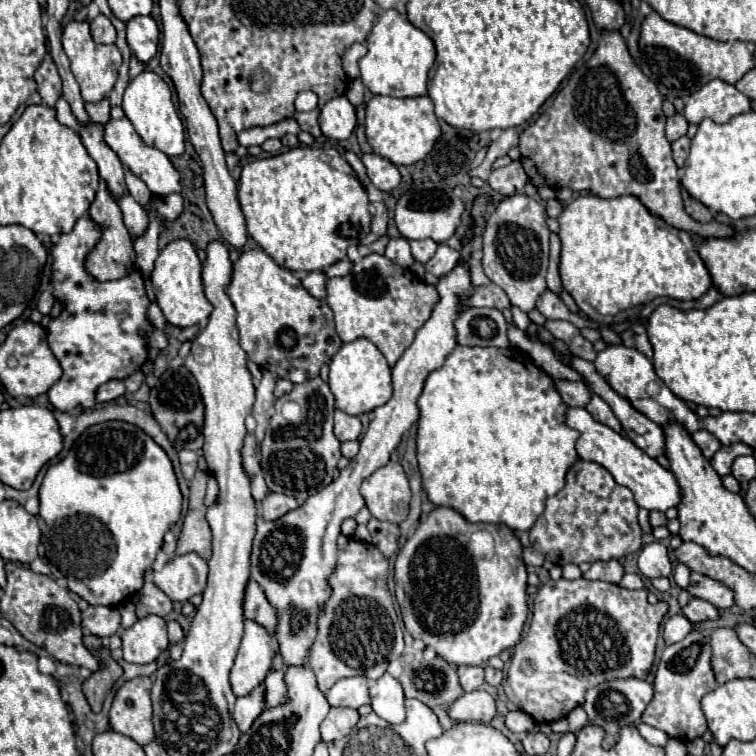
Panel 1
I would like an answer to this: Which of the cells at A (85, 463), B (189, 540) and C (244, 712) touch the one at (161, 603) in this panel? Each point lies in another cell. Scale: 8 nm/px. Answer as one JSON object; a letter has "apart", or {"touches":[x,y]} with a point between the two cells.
{"A":{"touches":[142,585]},"B":"apart","C":"apart"}

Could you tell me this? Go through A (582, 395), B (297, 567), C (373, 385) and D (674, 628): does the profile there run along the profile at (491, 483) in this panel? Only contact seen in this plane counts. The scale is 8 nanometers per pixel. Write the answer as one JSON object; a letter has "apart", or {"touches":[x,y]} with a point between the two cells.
{"A":{"touches":[558,393]},"B":{"touches":[426,378]},"C":"apart","D":"apart"}

